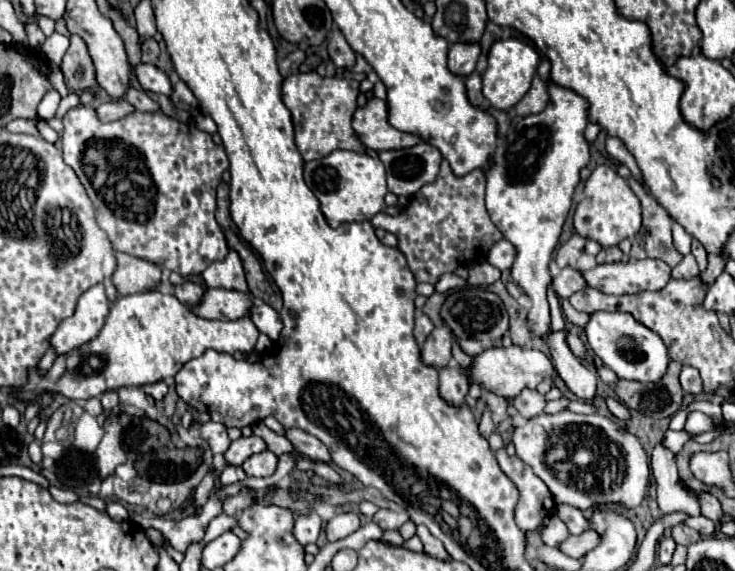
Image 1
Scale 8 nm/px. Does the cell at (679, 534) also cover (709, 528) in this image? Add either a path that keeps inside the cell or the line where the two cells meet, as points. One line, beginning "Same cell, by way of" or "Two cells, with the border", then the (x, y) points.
Two cells, with the border (684, 524), (688, 525), (689, 527), (692, 527), (693, 529), (696, 529), (702, 536)

